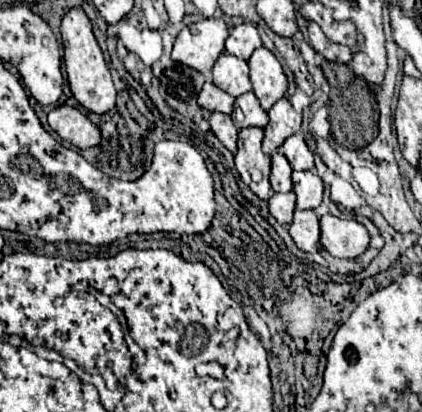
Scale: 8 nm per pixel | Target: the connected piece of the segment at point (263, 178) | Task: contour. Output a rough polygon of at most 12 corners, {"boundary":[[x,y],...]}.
{"boundary":[[262,129],[238,133],[234,167],[260,197],[270,197],[270,155]]}

